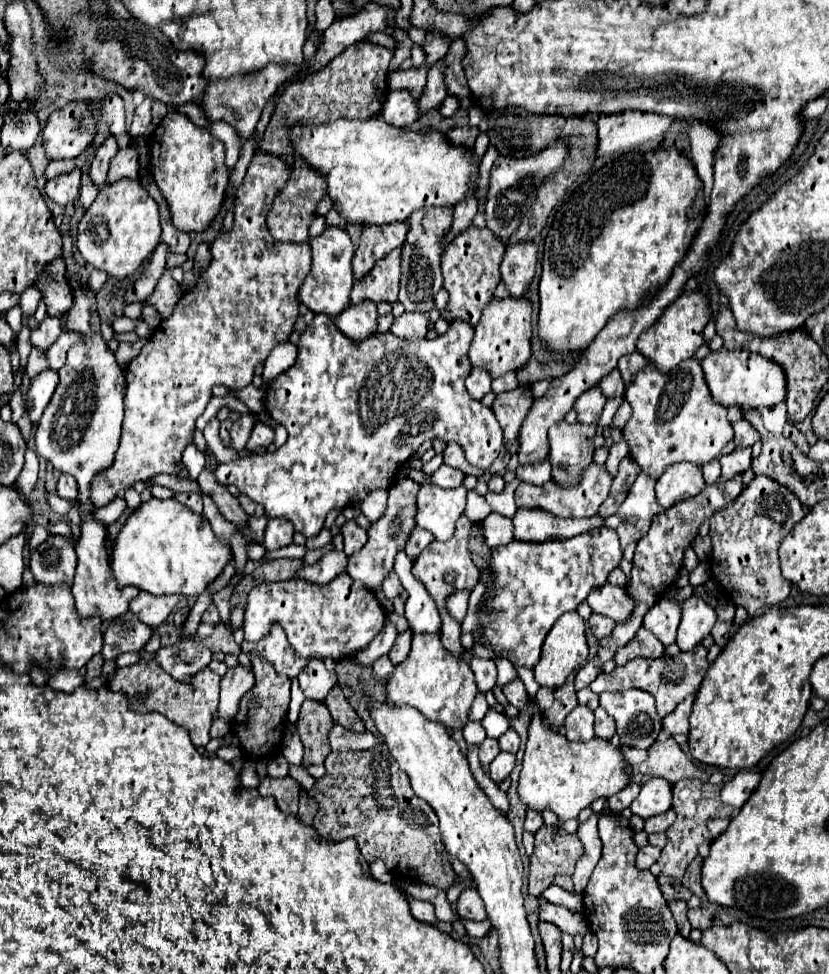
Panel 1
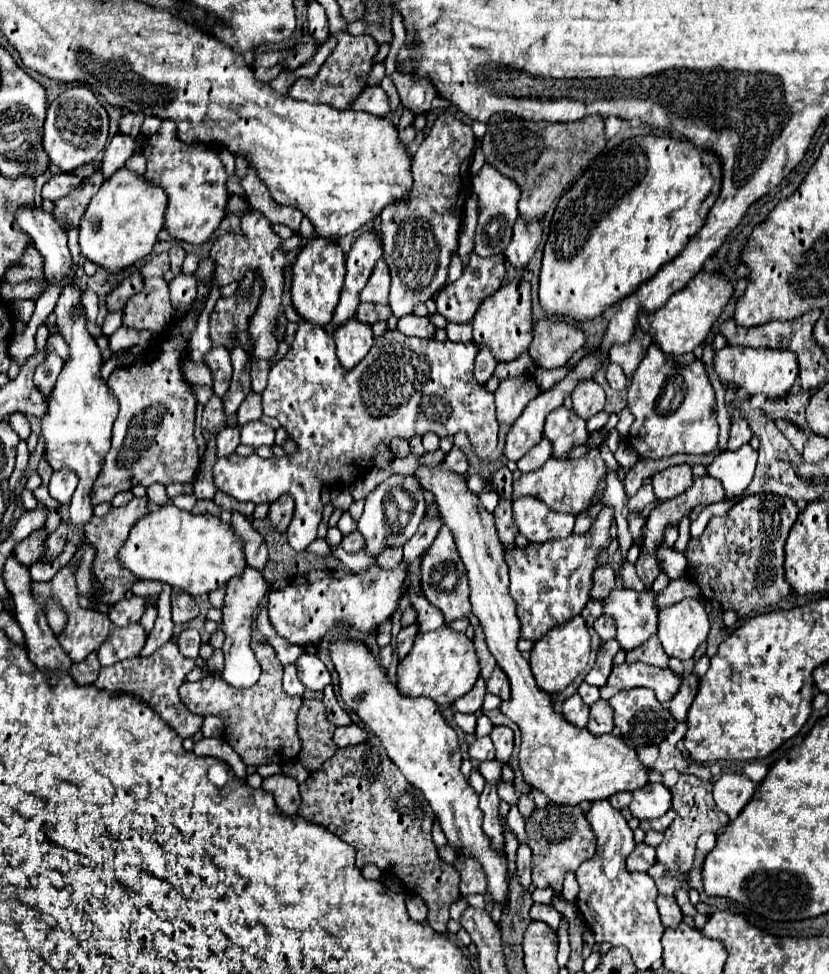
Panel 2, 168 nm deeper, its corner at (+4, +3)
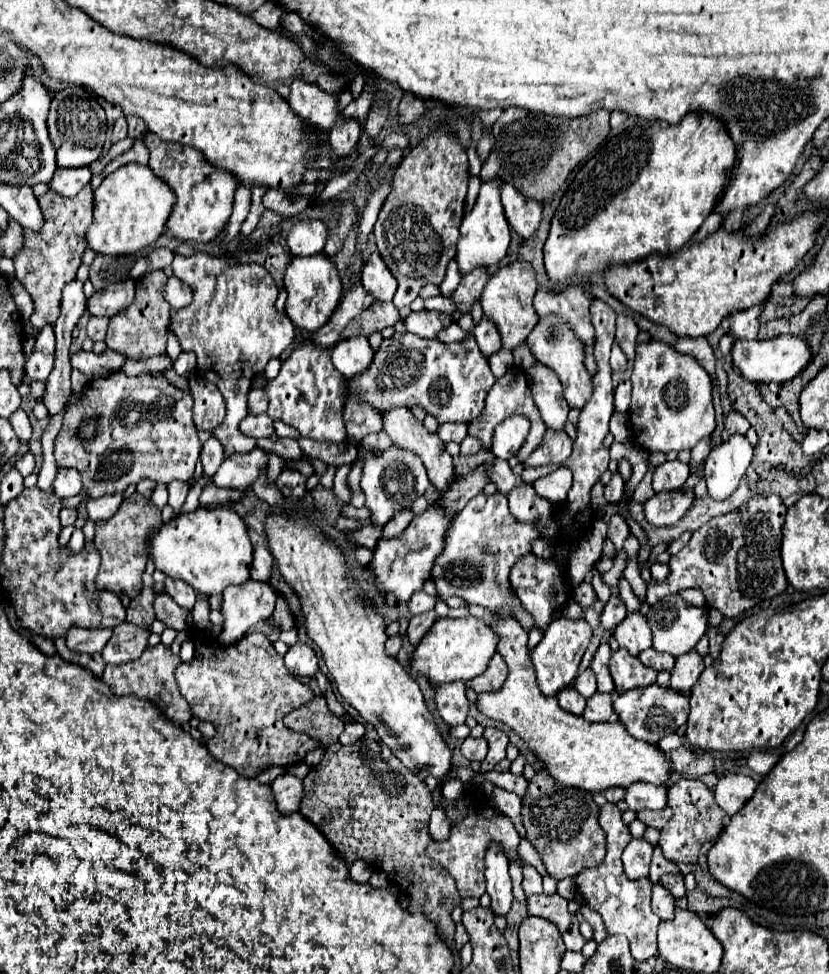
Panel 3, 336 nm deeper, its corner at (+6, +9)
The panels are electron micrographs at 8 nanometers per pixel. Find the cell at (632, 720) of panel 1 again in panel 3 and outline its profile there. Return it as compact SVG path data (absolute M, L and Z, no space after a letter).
M653 683L649 687L637 687L621 695L615 695L613 709L619 715L619 721L627 727L629 735L633 735L635 739L643 739L647 743L657 743L659 739L675 733L687 721L689 697L671 687L661 687Z

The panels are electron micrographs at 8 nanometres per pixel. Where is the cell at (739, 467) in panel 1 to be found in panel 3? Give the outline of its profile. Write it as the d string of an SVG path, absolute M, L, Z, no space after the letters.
M731 435L731 439L715 447L705 459L705 481L709 495L713 499L727 499L751 465L751 457L753 447L745 435Z

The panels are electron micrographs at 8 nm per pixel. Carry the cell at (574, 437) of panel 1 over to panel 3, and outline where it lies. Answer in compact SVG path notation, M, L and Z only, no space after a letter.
M535 363L535 367L529 369L529 383L531 393L537 409L541 411L541 419L549 429L563 431L569 405L563 397L563 385L559 383L557 375L543 363Z

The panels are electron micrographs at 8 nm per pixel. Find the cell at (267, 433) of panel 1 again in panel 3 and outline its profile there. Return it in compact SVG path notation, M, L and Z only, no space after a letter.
M265 413L263 415L247 415L241 423L239 423L239 431L247 437L271 437L275 433L275 427L273 427L273 421L271 417L267 417Z

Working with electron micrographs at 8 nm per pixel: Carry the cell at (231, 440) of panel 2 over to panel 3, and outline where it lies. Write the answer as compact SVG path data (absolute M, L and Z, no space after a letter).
M211 437L209 441L205 441L203 443L203 449L201 449L201 463L203 463L203 473L207 475L207 477L213 477L215 475L215 471L219 469L219 465L223 463L223 447L221 447L221 443L215 439L215 437Z

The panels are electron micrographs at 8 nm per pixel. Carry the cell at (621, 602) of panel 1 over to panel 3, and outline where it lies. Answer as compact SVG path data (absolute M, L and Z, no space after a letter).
M641 613L627 615L623 623L617 625L615 635L617 643L625 647L631 655L639 655L643 649L651 647L651 629L647 625L647 619Z

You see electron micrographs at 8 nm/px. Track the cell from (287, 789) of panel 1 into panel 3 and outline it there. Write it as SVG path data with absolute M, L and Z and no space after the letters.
M281 775L273 781L273 795L277 801L277 811L283 815L299 811L299 803L303 797L303 781L293 775Z

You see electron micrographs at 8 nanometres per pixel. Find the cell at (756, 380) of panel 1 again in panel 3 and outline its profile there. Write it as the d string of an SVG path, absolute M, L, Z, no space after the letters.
M783 335L767 341L735 341L733 351L733 365L741 371L741 375L749 381L759 381L759 383L785 383L791 381L795 375L799 375L809 359L811 359L811 347L805 339L799 339L795 335Z

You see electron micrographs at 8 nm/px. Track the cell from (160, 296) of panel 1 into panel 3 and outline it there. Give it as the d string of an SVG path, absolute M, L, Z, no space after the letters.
M153 271L137 281L137 291L133 303L121 311L119 315L109 319L107 331L107 347L125 355L127 359L145 361L155 355L165 355L167 349L167 325L171 317L171 307L163 299L163 285L167 283L167 275L163 271Z

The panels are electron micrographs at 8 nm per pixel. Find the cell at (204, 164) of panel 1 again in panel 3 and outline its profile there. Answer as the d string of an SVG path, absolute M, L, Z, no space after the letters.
M151 131L143 137L143 143L151 151L149 167L177 195L177 203L167 221L169 233L181 241L193 241L193 243L213 241L223 231L225 223L231 217L233 197L239 179L235 179L235 175L231 175L229 171L211 167L211 163L207 163L207 159L203 159L203 155L193 147L183 147L181 143L167 143Z

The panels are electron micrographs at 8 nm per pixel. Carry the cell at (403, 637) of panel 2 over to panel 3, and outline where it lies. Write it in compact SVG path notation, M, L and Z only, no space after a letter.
M425 611L425 613L419 613L419 615L413 615L413 619L409 621L409 629L407 629L407 635L409 635L409 641L413 645L417 645L425 633L433 627L433 623L437 621L437 613L435 611Z

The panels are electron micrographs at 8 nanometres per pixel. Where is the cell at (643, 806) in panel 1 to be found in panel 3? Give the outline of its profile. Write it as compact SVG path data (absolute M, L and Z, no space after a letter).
M633 783L627 787L625 803L631 811L663 809L667 805L667 787L651 783Z

